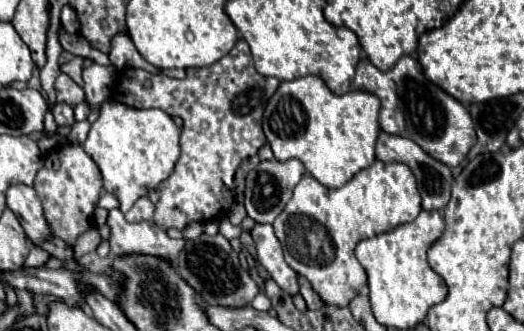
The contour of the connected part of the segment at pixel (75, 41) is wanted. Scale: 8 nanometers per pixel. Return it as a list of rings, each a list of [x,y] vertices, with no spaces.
[[[64,30],[58,32],[58,38],[60,38],[60,44],[66,52],[72,52],[74,56],[82,56],[82,58],[90,58],[94,60],[96,64],[110,64],[108,60],[108,54],[96,50],[86,38],[82,38],[80,34],[68,34]]]

